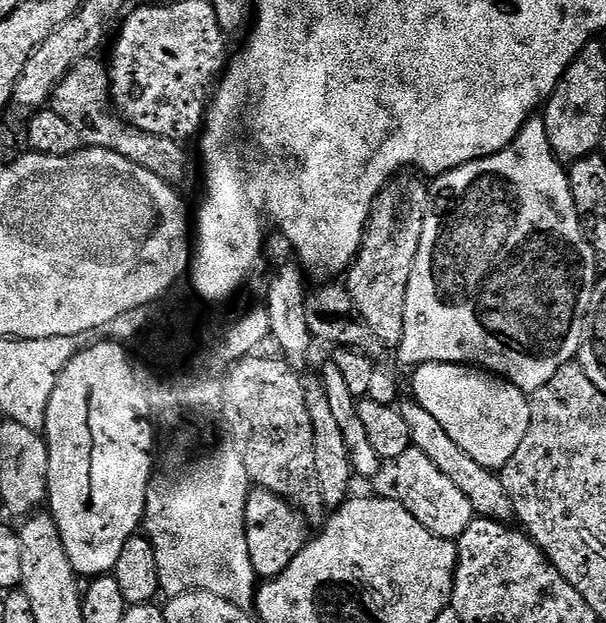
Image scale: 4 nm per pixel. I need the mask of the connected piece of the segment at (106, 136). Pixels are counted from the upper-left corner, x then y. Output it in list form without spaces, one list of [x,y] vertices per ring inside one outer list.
[[[95,55],[87,56],[86,59],[78,62],[68,71],[66,78],[62,78],[62,82],[57,84],[52,92],[51,111],[57,112],[62,118],[66,118],[66,122],[70,122],[70,126],[74,126],[74,130],[78,130],[81,141],[87,147],[114,150],[118,154],[130,158],[138,166],[158,174],[158,178],[162,178],[168,184],[180,186],[180,183],[188,176],[188,152],[184,149],[187,147],[179,140],[171,140],[158,134],[146,134],[132,124],[126,123],[123,116],[117,112],[112,99],[112,83],[108,81],[107,67],[103,63],[100,65],[96,59]]]

